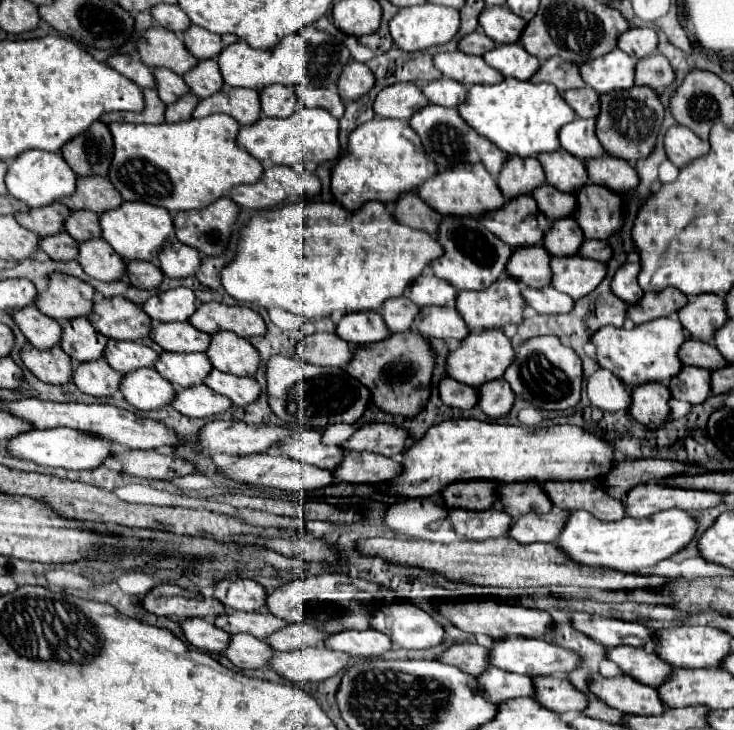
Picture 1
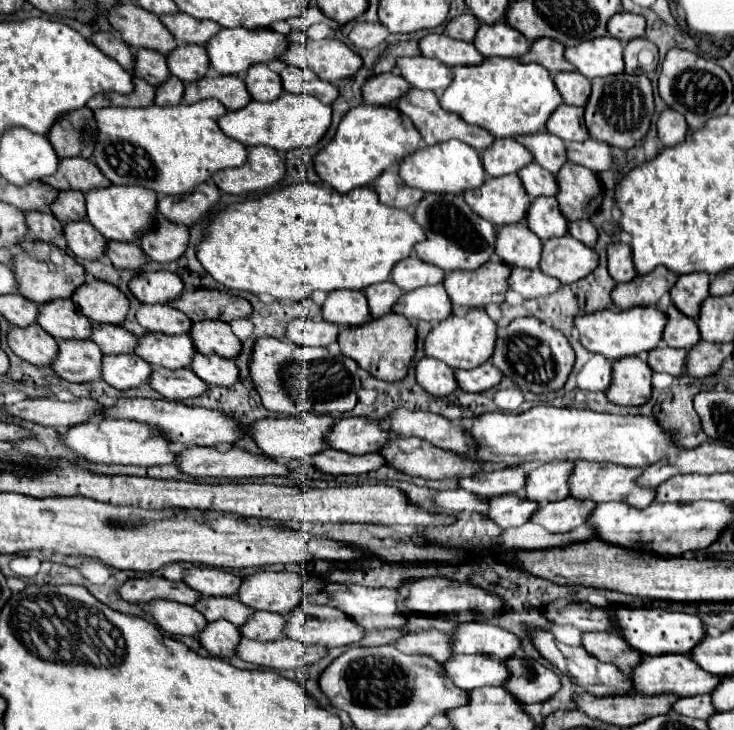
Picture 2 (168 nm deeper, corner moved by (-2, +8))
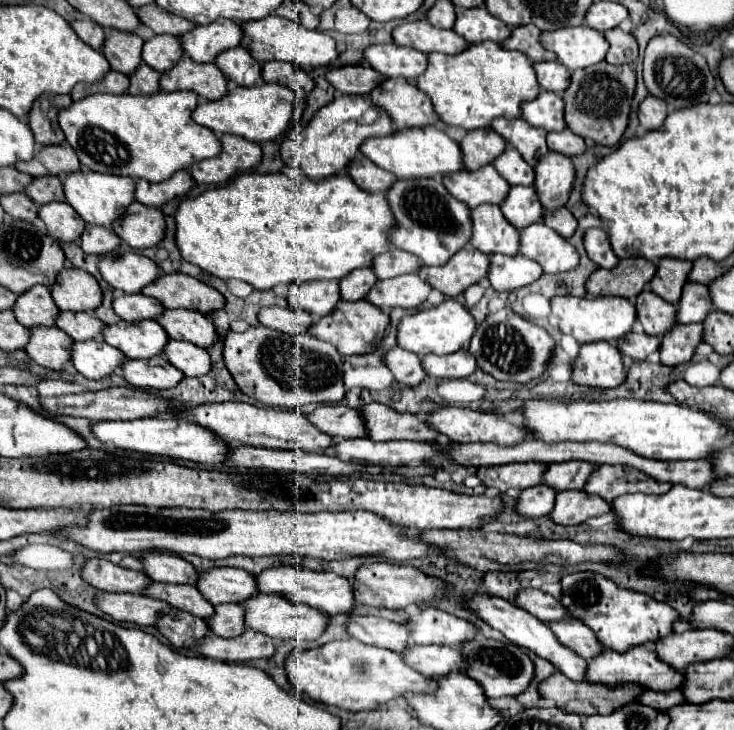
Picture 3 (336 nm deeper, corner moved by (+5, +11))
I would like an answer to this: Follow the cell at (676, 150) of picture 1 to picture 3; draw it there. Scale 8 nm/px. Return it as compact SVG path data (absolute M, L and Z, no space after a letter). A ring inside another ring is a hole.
M647 96L641 102L641 106L639 106L639 122L641 122L641 126L647 132L661 128L665 118L667 118L667 104L665 104L665 100L659 100L655 96Z

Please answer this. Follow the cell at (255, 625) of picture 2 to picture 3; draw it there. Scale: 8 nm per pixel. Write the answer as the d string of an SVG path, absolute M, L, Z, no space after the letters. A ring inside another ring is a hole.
M219 604L215 606L215 616L209 620L209 628L213 634L223 638L235 638L245 632L245 612L241 612L241 604Z

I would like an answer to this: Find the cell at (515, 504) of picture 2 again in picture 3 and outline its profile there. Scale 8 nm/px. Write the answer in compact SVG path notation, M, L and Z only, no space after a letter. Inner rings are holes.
M545 484L531 486L519 494L517 504L515 504L515 512L525 518L547 516L555 504L555 494L557 492Z

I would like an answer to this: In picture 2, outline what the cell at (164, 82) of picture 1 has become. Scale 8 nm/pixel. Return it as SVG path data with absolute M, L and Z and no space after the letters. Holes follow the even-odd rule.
M138 49L134 55L134 75L158 87L160 83L164 83L164 79L168 79L170 71L164 63L164 55L152 49Z

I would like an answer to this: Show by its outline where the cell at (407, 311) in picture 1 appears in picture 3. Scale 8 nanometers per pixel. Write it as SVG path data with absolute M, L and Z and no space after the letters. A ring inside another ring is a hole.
M361 268L355 272L349 272L341 282L341 296L343 300L363 300L369 294L369 288L373 288L373 284L377 284L377 276L373 270L369 268Z

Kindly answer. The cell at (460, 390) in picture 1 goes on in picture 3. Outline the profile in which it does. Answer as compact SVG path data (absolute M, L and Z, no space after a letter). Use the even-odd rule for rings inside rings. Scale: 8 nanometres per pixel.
M399 346L385 356L385 364L399 384L419 386L427 378L425 370L421 368L421 358L413 352L405 352Z

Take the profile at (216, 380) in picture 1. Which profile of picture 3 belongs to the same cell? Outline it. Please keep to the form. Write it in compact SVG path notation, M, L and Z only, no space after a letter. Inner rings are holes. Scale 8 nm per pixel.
M169 340L165 356L185 376L205 376L205 372L209 372L209 354L195 344L183 340Z

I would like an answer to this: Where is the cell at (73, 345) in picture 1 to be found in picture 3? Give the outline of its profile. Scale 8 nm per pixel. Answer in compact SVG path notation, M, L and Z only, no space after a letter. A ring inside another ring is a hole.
M39 284L33 286L31 290L27 290L25 294L21 294L13 308L15 318L27 328L55 326L59 312L61 310L57 308L57 304L53 304L51 290L47 286L39 286Z

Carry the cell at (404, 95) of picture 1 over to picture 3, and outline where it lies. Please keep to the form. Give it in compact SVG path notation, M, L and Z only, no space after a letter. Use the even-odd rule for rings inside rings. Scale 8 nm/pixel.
M347 66L347 68L335 68L327 74L329 82L345 94L357 94L367 96L373 88L377 88L377 82L381 82L381 74L373 72L369 66Z

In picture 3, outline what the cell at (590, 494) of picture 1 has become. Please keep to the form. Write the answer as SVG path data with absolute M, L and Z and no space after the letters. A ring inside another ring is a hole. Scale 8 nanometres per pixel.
M597 464L595 470L589 476L589 482L585 482L585 492L597 494L603 500L611 502L613 498L621 494L665 494L671 488L671 484L661 484L653 480L651 476L629 468L625 464Z

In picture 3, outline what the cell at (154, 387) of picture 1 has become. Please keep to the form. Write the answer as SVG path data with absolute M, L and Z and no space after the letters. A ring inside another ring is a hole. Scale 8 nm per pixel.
M103 338L73 344L73 366L89 380L101 380L121 370L125 354L109 346Z

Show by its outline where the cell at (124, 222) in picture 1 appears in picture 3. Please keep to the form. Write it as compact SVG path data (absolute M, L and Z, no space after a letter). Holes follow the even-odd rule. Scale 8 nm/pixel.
M91 170L73 172L63 178L65 198L67 204L73 206L73 210L87 222L95 226L111 228L115 220L125 216L125 208L135 202L135 180L127 176L113 176L113 174L99 174Z

